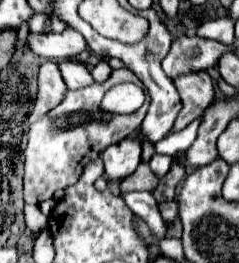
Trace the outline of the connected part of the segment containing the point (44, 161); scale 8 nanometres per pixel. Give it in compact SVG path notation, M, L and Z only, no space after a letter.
M113 69L110 77L101 84L93 82L87 88L67 92L59 106L55 106L41 120L31 124L29 144L25 148L25 176L23 176L25 204L41 204L43 200L49 200L57 190L75 184L81 178L83 166L87 162L99 158L99 154L107 146L127 138L129 134L137 132L137 128L141 128L141 122L149 110L149 98L133 114L105 114L101 110L101 100L105 92L115 84L124 82L143 86L129 69Z

